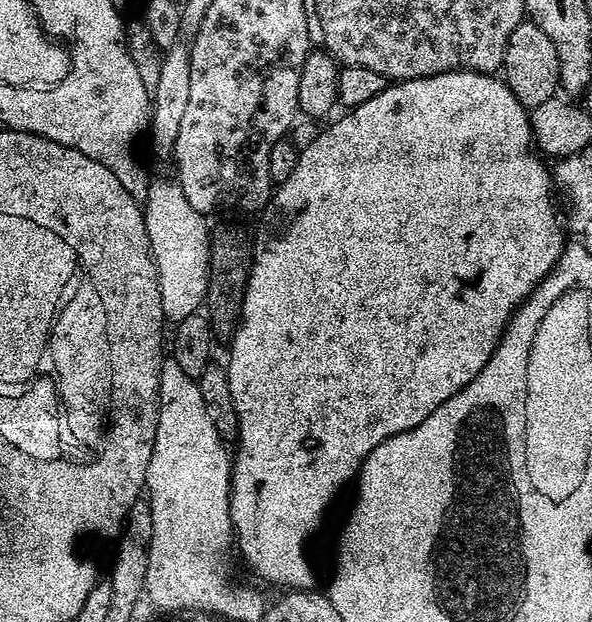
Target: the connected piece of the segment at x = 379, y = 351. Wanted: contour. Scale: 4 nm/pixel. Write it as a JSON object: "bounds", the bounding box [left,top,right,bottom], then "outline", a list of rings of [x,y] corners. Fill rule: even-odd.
{"bounds":[225,70,565,590],"outline":[[[456,70],[433,74],[432,76],[422,76],[416,80],[400,80],[381,90],[379,94],[371,97],[367,102],[363,102],[361,105],[357,105],[355,108],[343,113],[345,114],[340,120],[332,119],[330,121],[332,124],[324,132],[317,133],[307,145],[302,145],[299,148],[297,167],[293,169],[293,174],[289,174],[289,178],[285,178],[285,182],[277,185],[271,193],[267,207],[262,209],[263,225],[259,228],[259,236],[257,232],[253,240],[253,259],[251,261],[251,273],[247,279],[245,298],[243,299],[243,313],[239,319],[239,325],[235,328],[235,334],[229,341],[231,357],[225,360],[225,367],[229,374],[229,390],[233,394],[233,406],[239,419],[237,429],[239,449],[236,452],[234,449],[231,466],[231,527],[233,529],[233,540],[237,548],[239,544],[239,552],[243,555],[244,562],[261,579],[268,580],[271,584],[280,584],[283,590],[311,590],[316,587],[315,572],[311,569],[310,562],[307,561],[307,539],[318,530],[319,519],[326,514],[327,507],[335,500],[335,495],[350,480],[352,483],[358,477],[365,458],[369,458],[371,451],[377,446],[381,446],[381,442],[385,442],[385,438],[389,438],[393,434],[401,434],[405,430],[413,430],[413,426],[425,422],[425,418],[429,418],[429,414],[433,414],[433,410],[437,410],[437,406],[441,406],[446,400],[453,398],[453,394],[457,394],[469,382],[473,382],[473,378],[482,370],[485,362],[489,362],[489,358],[495,353],[495,348],[499,345],[504,330],[507,329],[507,321],[515,315],[515,309],[551,273],[551,267],[559,261],[559,255],[561,255],[565,247],[565,239],[563,240],[562,234],[558,232],[559,226],[555,223],[555,208],[551,205],[553,176],[549,168],[542,164],[544,161],[540,159],[536,149],[533,147],[531,117],[528,109],[523,108],[521,102],[517,102],[513,90],[509,90],[509,86],[498,75]]]}

